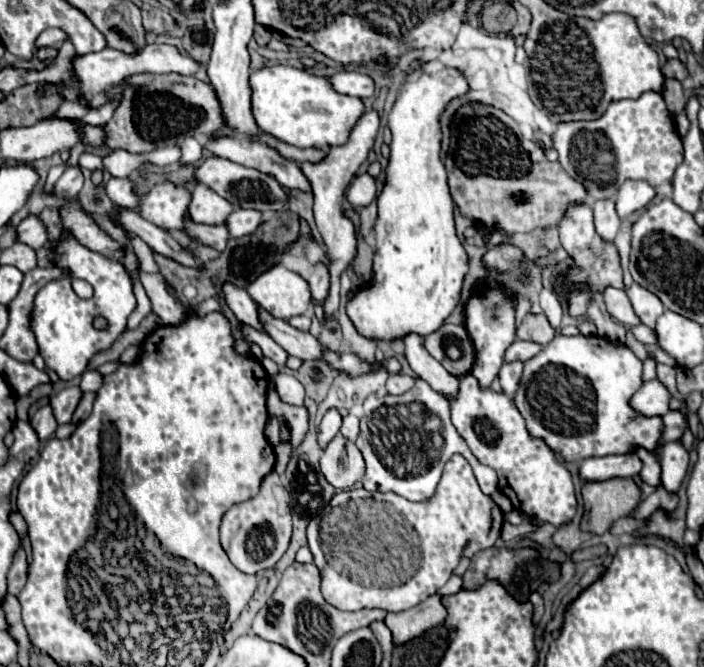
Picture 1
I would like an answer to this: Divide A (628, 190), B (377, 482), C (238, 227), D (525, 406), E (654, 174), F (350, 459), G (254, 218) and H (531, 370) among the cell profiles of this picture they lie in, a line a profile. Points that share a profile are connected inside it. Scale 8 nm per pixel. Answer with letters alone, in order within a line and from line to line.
A
B
C G
D H
E
F

